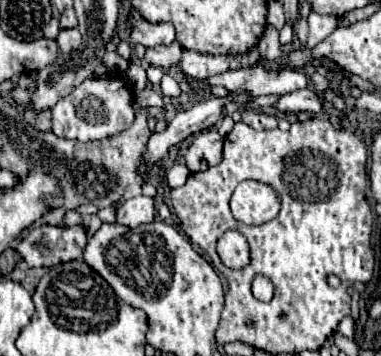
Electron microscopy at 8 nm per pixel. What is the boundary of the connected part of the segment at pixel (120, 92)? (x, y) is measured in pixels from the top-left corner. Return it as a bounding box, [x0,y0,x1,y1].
[52,77,134,141]

